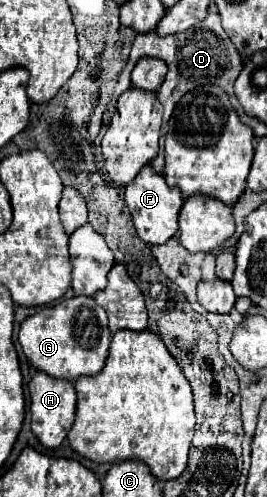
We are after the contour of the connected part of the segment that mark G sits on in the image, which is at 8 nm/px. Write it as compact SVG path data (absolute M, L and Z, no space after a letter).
M68 297L58 305L42 309L24 319L18 341L26 359L34 367L56 379L76 381L82 375L96 375L104 367L110 347L106 311L98 307L92 297Z

